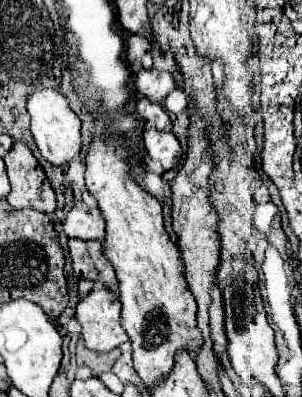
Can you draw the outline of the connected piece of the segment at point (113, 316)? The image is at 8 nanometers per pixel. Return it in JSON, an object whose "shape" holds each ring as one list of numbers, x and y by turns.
{"shape":[[103,284,93,286,77,304,75,318,81,324,85,346,91,350,109,352,129,340,121,326,121,302]]}

